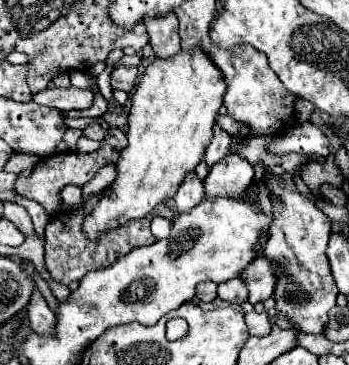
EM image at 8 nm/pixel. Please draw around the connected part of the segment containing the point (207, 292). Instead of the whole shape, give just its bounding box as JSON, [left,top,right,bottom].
[196,282,216,302]

